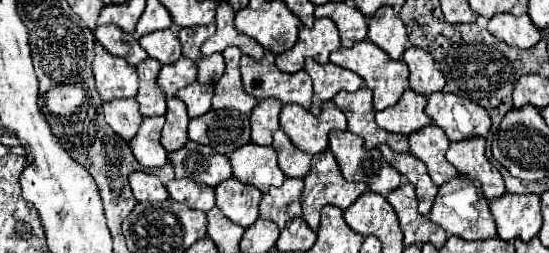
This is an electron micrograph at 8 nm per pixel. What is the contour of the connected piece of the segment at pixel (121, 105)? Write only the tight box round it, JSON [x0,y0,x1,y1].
[103,98,143,142]

